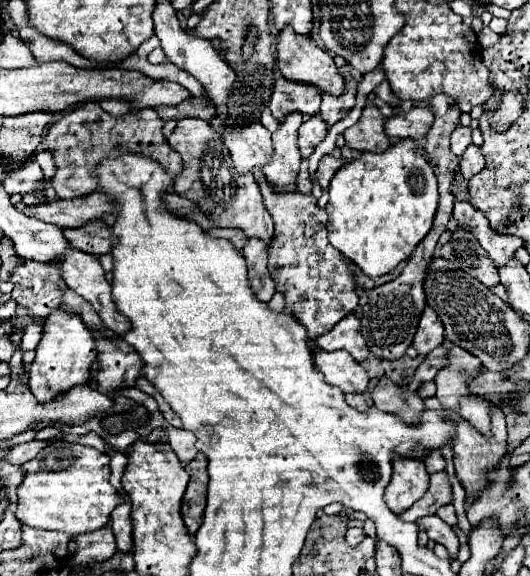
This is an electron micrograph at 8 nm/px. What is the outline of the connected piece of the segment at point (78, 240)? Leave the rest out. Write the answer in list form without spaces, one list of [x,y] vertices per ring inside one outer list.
[[[94,221],[78,229],[64,229],[64,237],[72,247],[90,255],[106,255],[114,247],[110,227],[104,221]]]

